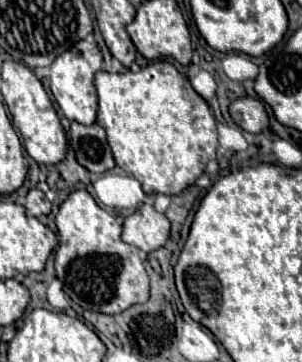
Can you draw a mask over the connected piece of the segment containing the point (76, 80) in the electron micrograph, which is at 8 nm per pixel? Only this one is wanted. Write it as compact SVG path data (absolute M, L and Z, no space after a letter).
M94 35L90 39L90 59L80 49L70 49L54 59L50 65L50 91L62 109L64 117L70 121L78 121L82 125L92 125L98 113L98 93L94 87L94 77L102 69L102 53Z

